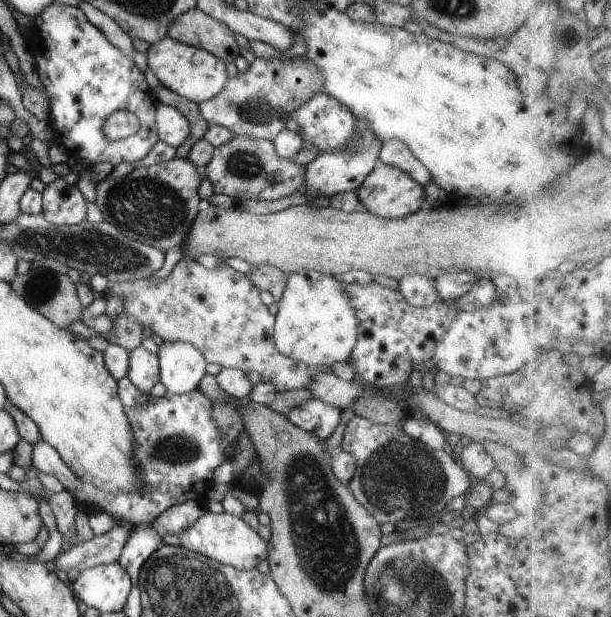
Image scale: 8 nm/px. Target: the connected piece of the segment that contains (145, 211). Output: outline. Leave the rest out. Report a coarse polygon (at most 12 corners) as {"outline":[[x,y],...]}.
{"outline":[[190,159],[96,183],[104,221],[166,253],[201,206]]}

